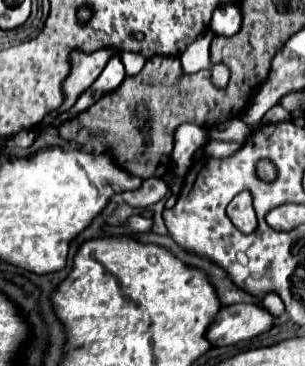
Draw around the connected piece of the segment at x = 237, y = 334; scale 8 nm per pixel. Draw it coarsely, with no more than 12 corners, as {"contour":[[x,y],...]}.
{"contour":[[259,304],[221,306],[205,330],[213,346],[267,332],[275,318]]}

